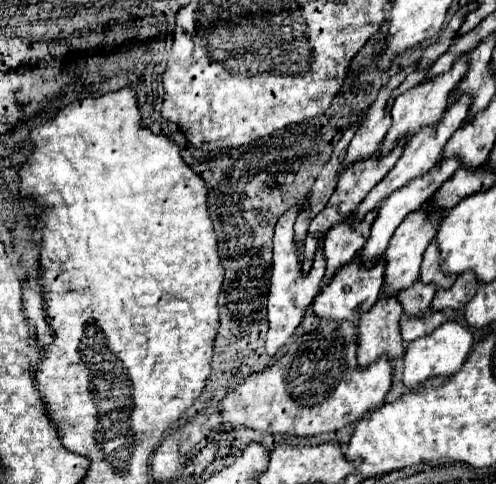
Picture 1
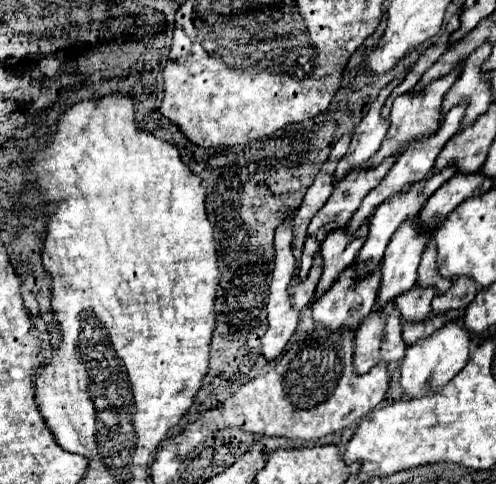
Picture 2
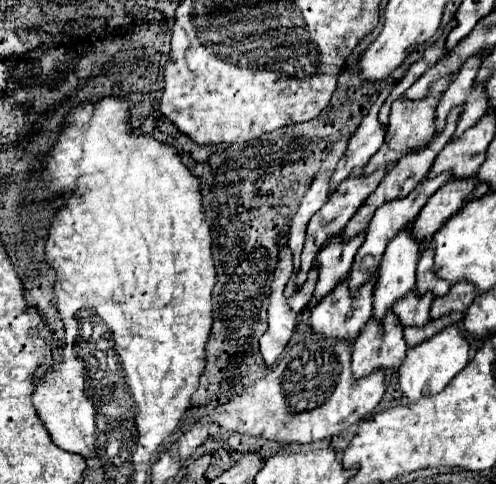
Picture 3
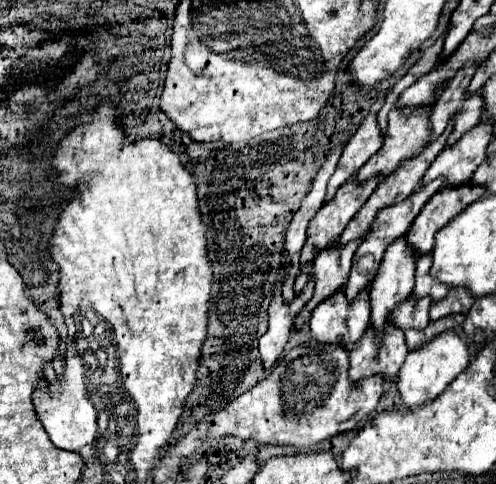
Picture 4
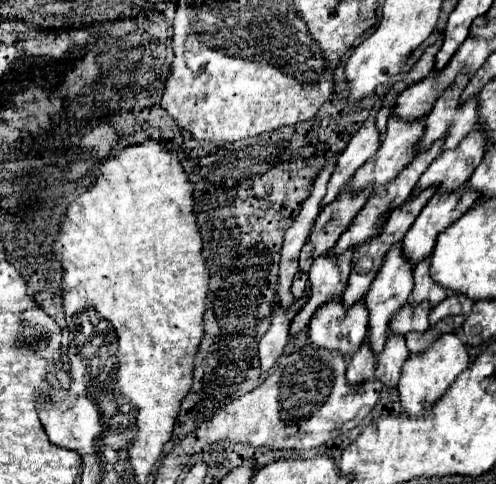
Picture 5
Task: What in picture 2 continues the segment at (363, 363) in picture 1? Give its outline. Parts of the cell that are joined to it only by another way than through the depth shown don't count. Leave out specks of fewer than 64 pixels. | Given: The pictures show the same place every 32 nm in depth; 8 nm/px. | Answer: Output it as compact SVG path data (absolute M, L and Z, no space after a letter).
M394 304L384 316L368 316L354 338L354 372L366 374L378 364L396 364L404 358L402 324Z

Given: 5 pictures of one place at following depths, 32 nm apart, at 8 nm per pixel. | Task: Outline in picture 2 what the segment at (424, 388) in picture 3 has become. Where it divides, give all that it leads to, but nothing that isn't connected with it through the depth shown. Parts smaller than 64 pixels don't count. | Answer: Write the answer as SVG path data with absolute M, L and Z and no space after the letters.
M446 324L444 328L440 328L440 332L428 336L428 340L420 340L420 344L408 346L406 356L402 360L402 378L400 378L406 396L420 398L444 388L466 366L468 350L470 350L468 332L458 324Z

